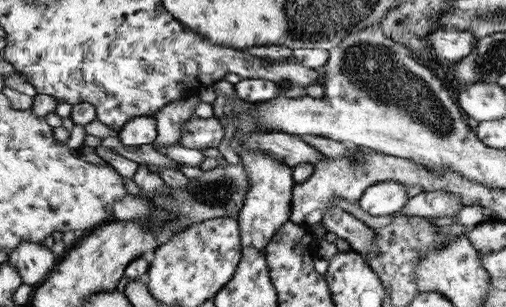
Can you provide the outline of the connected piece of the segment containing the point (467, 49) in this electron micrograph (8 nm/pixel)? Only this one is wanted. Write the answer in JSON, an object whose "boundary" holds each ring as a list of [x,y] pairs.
{"boundary":[[[448,27],[438,28],[430,35],[434,57],[439,61],[460,61],[472,52],[476,40],[468,31],[456,31]]]}

